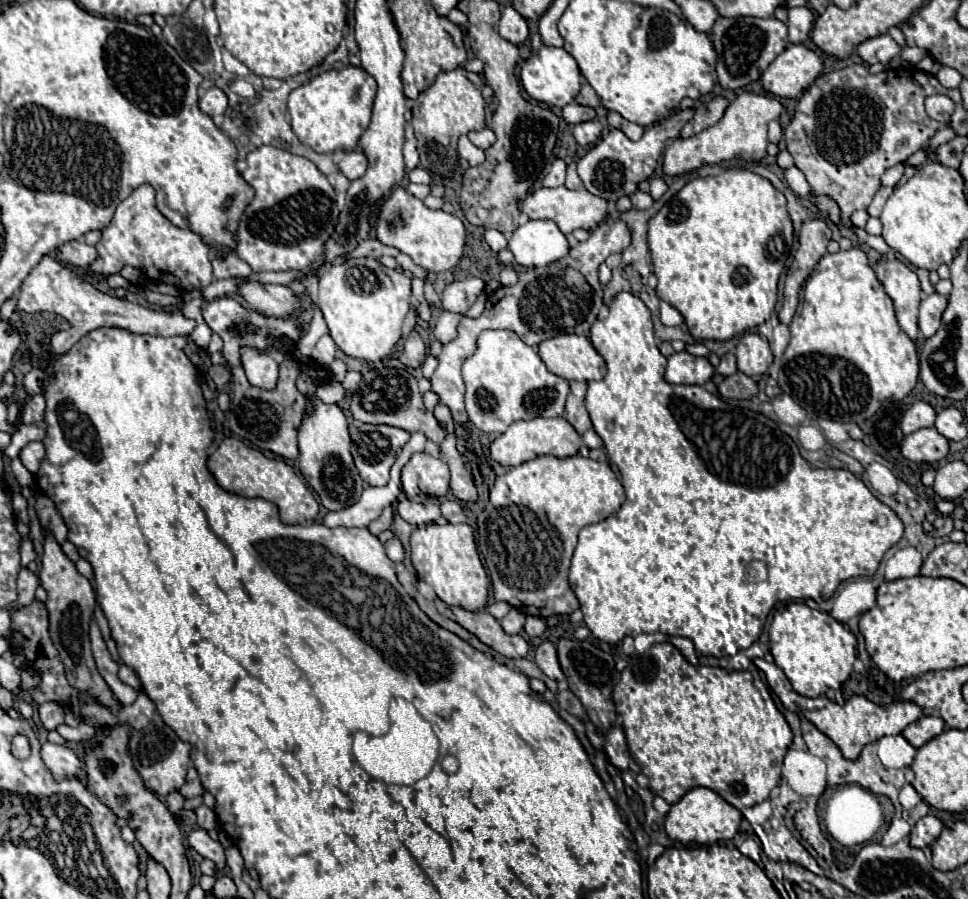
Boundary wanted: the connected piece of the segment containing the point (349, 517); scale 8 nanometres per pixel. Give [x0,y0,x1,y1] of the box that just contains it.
[323,486,395,528]

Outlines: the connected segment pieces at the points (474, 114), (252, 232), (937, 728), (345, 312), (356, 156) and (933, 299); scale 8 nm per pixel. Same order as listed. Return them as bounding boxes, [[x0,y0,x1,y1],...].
[[411,66,485,184],[233,146,339,272],[901,716,945,748],[317,258,411,362],[339,150,367,180],[919,294,947,338]]

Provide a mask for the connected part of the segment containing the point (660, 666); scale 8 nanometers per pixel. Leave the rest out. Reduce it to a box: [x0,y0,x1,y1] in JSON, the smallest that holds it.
[613,642,791,810]

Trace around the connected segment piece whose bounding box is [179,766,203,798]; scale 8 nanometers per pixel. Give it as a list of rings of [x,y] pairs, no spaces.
[[[191,766],[189,768],[189,774],[187,774],[187,782],[185,786],[179,790],[185,798],[195,798],[195,796],[201,796],[203,794],[203,786],[199,782],[199,776],[197,776],[197,770]]]

